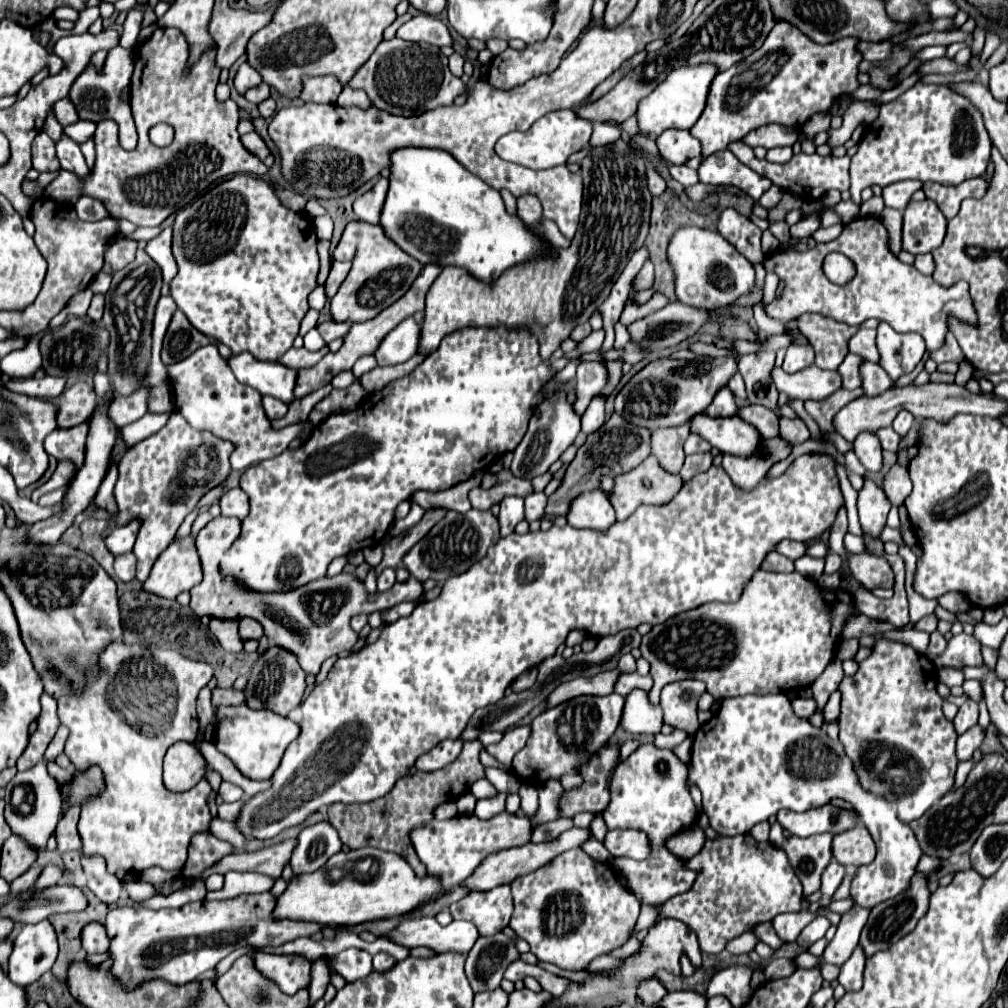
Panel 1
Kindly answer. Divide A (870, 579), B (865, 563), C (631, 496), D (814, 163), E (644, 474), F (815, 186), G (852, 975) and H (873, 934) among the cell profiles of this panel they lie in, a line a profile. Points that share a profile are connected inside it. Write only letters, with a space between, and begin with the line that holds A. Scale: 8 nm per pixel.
A B
C E
D F
G
H

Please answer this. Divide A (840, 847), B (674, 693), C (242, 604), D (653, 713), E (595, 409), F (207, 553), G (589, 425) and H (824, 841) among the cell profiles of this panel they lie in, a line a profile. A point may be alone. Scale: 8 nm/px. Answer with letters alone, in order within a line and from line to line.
A
B
C F
D
E G
H

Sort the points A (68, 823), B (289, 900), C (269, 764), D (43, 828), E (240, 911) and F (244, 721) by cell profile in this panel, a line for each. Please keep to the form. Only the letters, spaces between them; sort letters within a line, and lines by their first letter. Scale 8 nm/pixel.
A
B
C F
D
E

